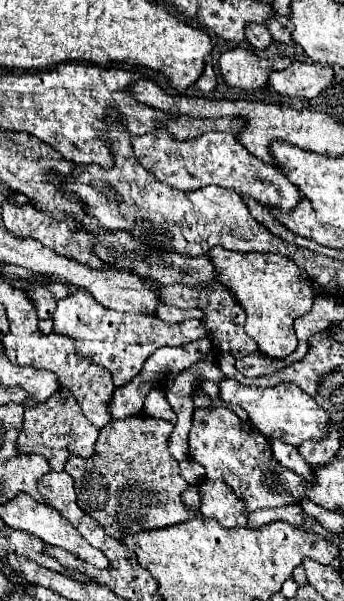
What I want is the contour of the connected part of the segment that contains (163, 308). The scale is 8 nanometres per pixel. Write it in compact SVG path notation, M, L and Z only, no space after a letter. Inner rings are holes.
M161 304L157 306L155 314L165 320L165 322L183 322L187 318L199 318L199 320L205 320L205 314L197 308L189 308L189 310L181 310L181 308L173 308L173 306L167 306L167 304Z

